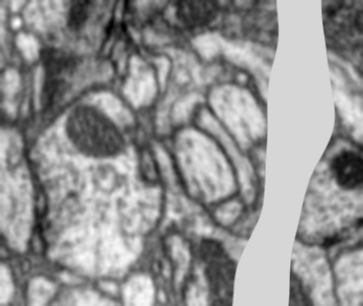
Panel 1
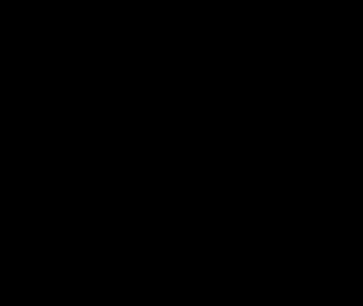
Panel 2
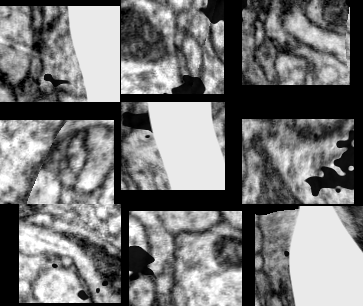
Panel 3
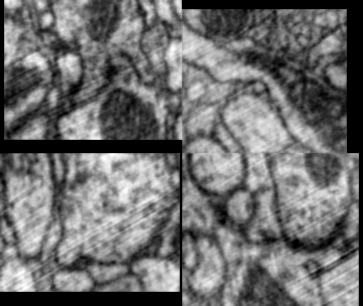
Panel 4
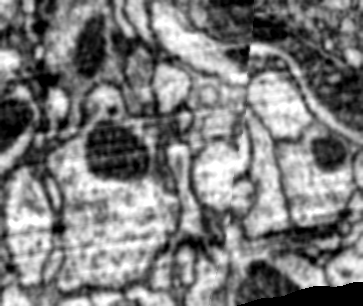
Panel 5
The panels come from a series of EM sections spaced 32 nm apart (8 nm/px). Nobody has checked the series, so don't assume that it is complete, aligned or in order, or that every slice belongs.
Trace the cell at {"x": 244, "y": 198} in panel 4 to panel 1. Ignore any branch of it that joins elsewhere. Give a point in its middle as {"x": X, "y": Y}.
{"x": 228, "y": 212}

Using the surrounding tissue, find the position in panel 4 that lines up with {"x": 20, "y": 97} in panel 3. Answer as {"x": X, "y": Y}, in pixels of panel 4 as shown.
{"x": 37, "y": 267}

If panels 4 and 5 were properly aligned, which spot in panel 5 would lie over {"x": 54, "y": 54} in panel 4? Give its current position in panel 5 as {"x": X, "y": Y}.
{"x": 43, "y": 87}

